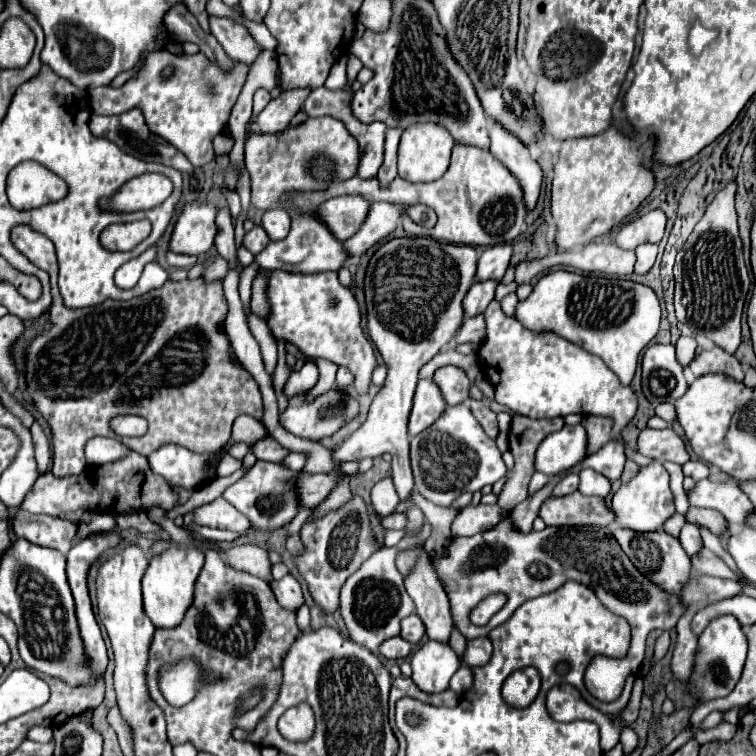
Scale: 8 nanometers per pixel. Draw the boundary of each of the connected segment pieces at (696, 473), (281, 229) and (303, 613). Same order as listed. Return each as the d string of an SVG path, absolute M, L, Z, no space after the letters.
M690 460L690 462L686 462L686 464L682 466L682 470L684 470L684 476L690 476L692 480L704 480L704 478L708 478L708 474L710 474L710 468L708 468L704 462L700 462L700 460Z
M274 210L274 212L264 212L262 226L268 232L270 240L284 240L290 232L290 216L284 210Z
M306 604L296 612L296 622L298 622L300 634L304 634L304 632L310 630L310 612L308 612L308 606Z

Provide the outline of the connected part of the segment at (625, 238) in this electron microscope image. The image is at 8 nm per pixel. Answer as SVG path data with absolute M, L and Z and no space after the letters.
M652 210L628 224L624 224L616 236L616 244L624 250L634 250L644 242L660 242L666 228L666 214Z

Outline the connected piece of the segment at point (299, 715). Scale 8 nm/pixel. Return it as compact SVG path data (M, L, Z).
M298 704L278 720L278 732L292 742L304 742L314 734L314 712L308 704Z

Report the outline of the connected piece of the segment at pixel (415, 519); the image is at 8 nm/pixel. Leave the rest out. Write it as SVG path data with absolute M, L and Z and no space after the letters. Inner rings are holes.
M412 508L410 512L406 512L406 516L408 516L406 534L408 534L408 532L414 532L414 530L418 530L418 528L424 524L424 514L422 514L418 508Z

